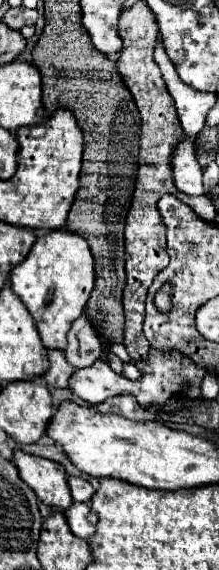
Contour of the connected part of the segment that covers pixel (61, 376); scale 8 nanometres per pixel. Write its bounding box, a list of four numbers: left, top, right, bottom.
[41,349,75,387]

